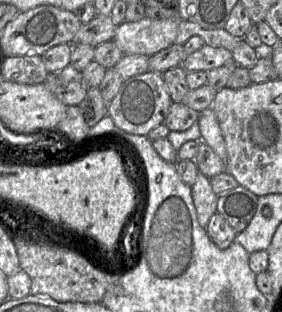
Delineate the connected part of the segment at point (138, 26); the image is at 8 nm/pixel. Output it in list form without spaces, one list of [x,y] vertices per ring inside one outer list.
[[[144,17],[136,22],[123,21],[110,41],[114,41],[124,55],[152,56],[174,43],[180,20],[179,17]]]

